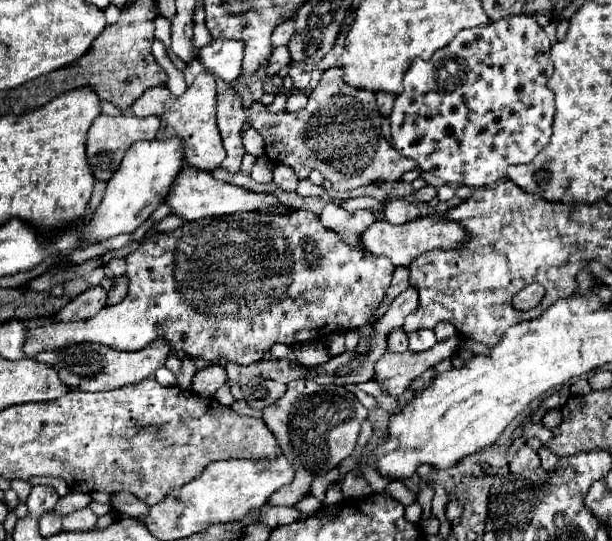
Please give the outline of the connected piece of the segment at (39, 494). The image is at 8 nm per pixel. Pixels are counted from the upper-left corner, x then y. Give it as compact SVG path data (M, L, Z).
M48 485L32 487L30 497L28 497L28 501L26 501L32 519L38 521L46 511L50 511L50 509L58 503L58 499L60 499L60 495L56 493L54 487L48 487Z

